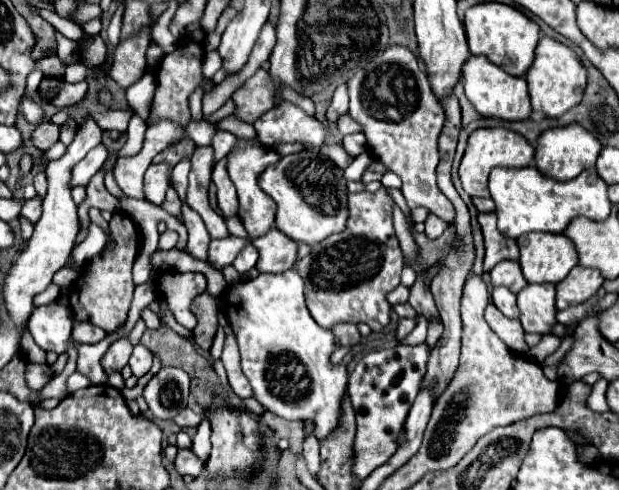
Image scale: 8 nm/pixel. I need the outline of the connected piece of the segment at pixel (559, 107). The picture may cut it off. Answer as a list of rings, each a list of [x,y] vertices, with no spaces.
[[[543,37],[535,49],[535,59],[525,75],[525,81],[529,85],[533,111],[543,111],[547,117],[561,117],[581,101],[587,85],[587,71],[573,49],[569,49],[561,41]]]

